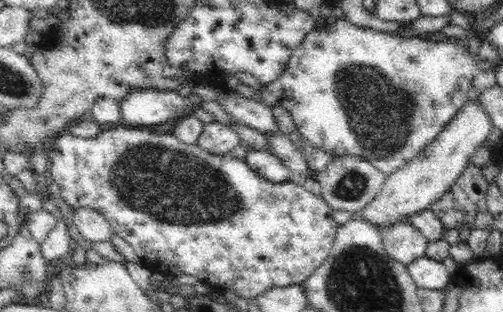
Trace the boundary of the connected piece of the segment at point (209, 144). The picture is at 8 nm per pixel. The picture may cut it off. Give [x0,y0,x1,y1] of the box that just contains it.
[197,121,244,155]

